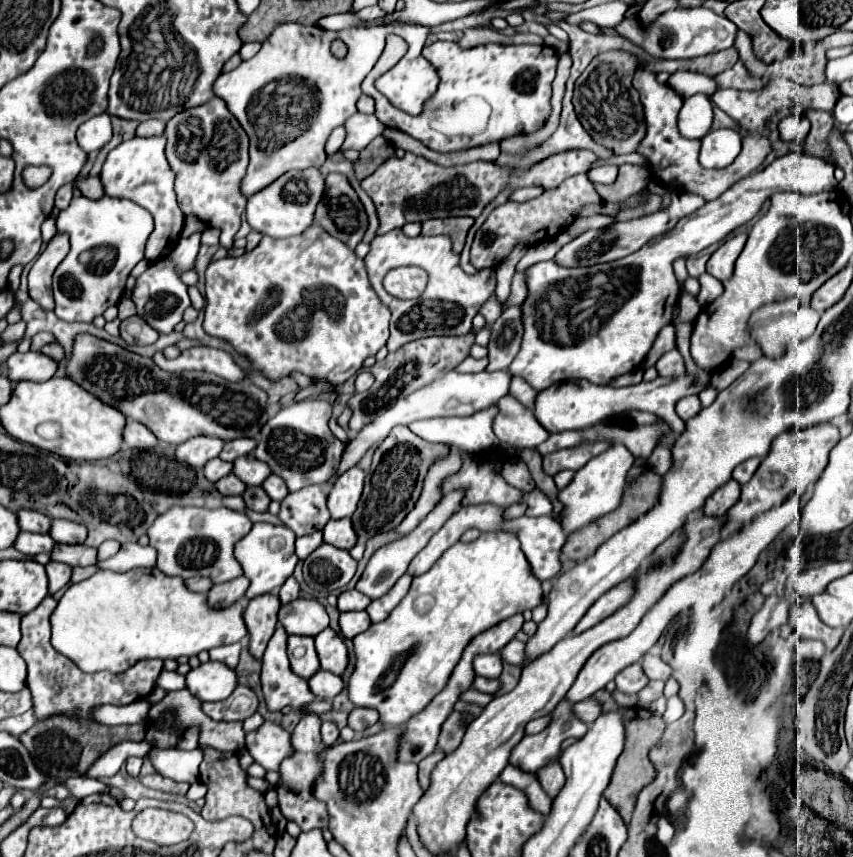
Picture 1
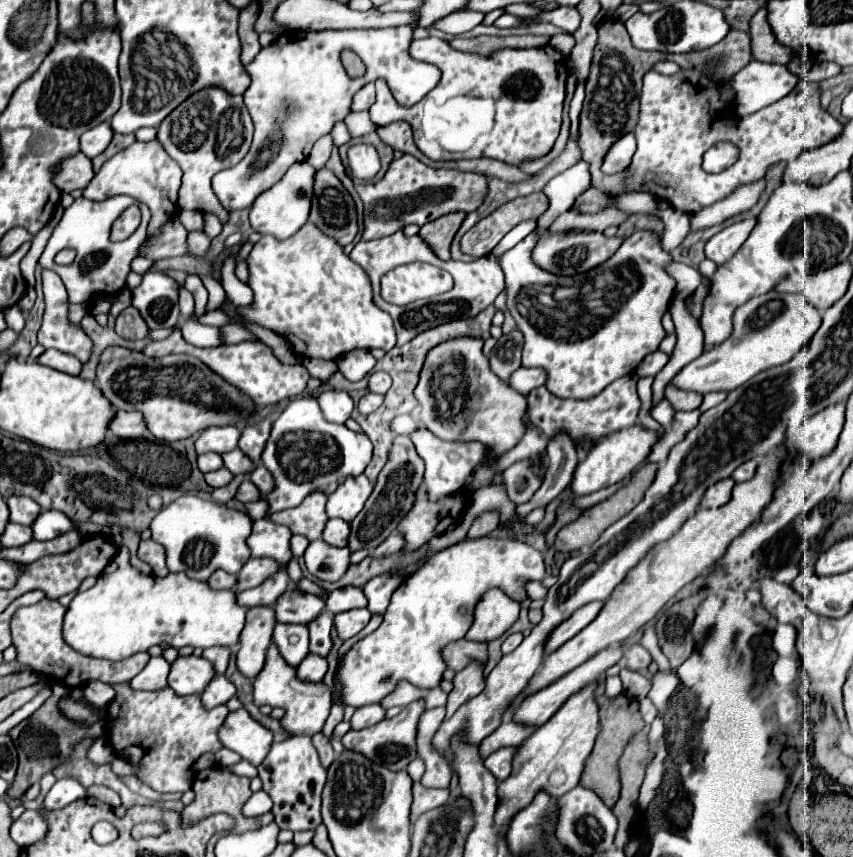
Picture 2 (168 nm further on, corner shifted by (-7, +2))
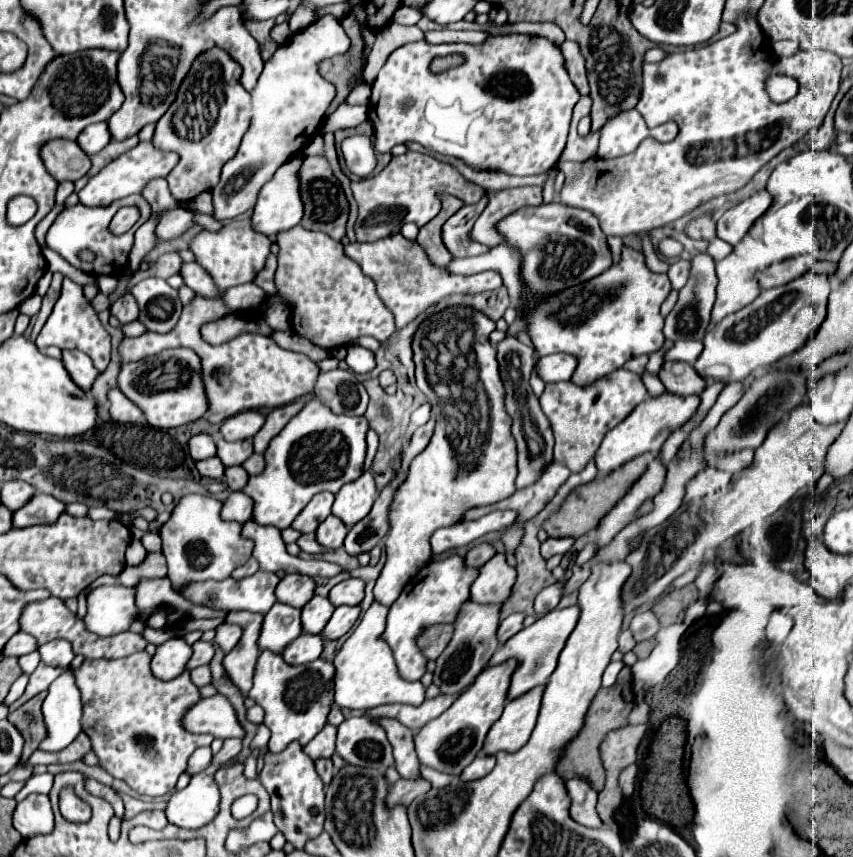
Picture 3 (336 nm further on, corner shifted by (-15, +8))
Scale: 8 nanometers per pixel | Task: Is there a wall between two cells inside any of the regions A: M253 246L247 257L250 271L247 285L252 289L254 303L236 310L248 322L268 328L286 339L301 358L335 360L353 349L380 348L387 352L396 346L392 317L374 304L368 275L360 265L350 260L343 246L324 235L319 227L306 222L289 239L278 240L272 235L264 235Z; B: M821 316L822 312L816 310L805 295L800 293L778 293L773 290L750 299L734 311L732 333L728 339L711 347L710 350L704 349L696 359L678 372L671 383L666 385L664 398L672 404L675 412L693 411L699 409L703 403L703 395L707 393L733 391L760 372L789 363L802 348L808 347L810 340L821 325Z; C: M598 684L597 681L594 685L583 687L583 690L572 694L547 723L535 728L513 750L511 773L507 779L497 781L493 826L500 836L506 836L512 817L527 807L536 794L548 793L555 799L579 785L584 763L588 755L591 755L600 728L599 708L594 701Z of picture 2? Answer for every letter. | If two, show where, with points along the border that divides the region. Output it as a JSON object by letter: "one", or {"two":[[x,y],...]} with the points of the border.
{"A":"one","B":{"two":[[671,383],[679,389],[693,390],[702,396]]},"C":"one"}

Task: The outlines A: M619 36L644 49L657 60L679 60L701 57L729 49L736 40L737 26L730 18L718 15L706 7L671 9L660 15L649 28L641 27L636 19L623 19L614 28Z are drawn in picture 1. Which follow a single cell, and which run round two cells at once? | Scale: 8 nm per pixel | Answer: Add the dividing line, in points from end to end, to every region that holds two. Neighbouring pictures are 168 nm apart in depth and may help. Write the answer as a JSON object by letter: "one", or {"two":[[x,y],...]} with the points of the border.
{"A":"one"}

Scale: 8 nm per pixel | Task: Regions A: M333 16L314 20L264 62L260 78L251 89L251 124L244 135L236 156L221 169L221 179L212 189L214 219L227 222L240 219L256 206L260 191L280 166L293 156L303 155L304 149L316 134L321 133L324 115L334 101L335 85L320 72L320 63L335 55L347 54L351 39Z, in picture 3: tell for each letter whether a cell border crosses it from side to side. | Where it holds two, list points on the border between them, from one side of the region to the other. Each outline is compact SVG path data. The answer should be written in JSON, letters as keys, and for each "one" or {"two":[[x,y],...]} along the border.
{"A":"one"}

